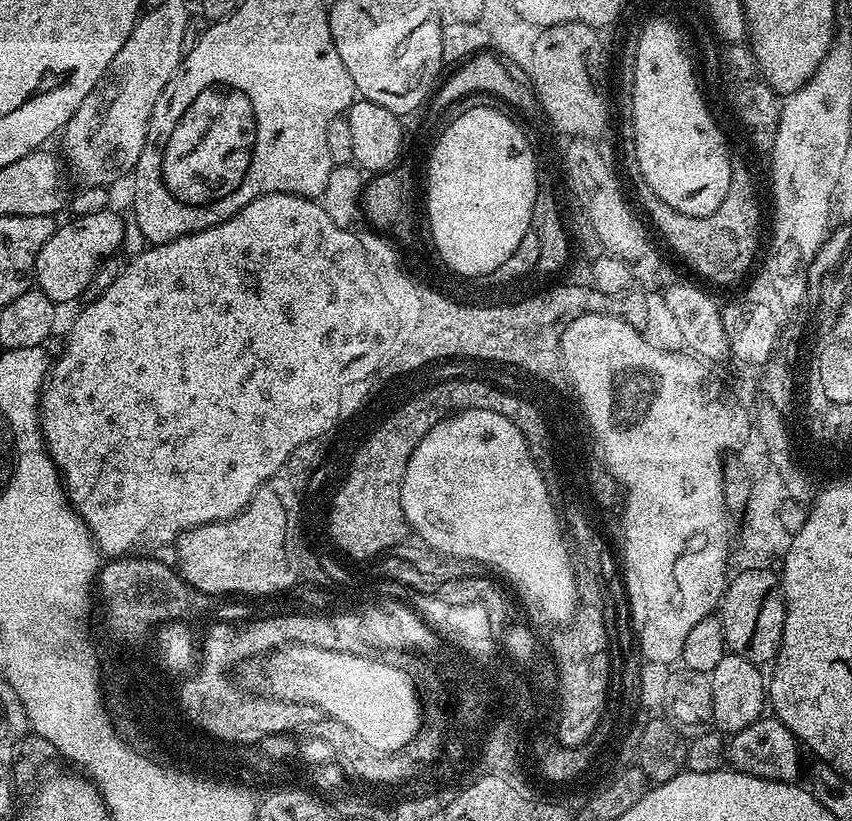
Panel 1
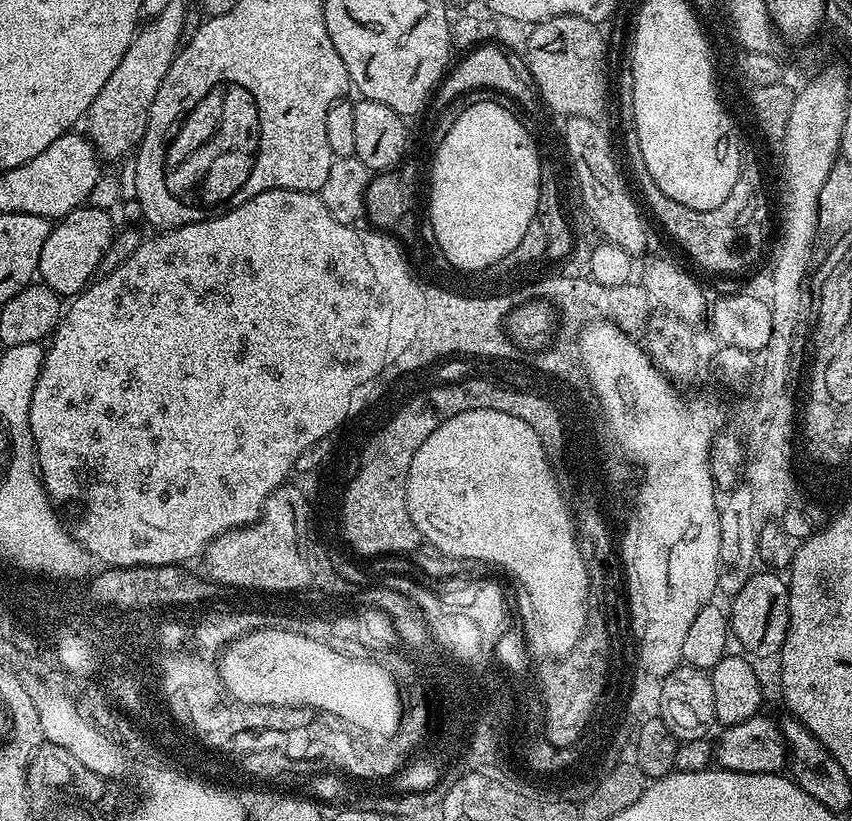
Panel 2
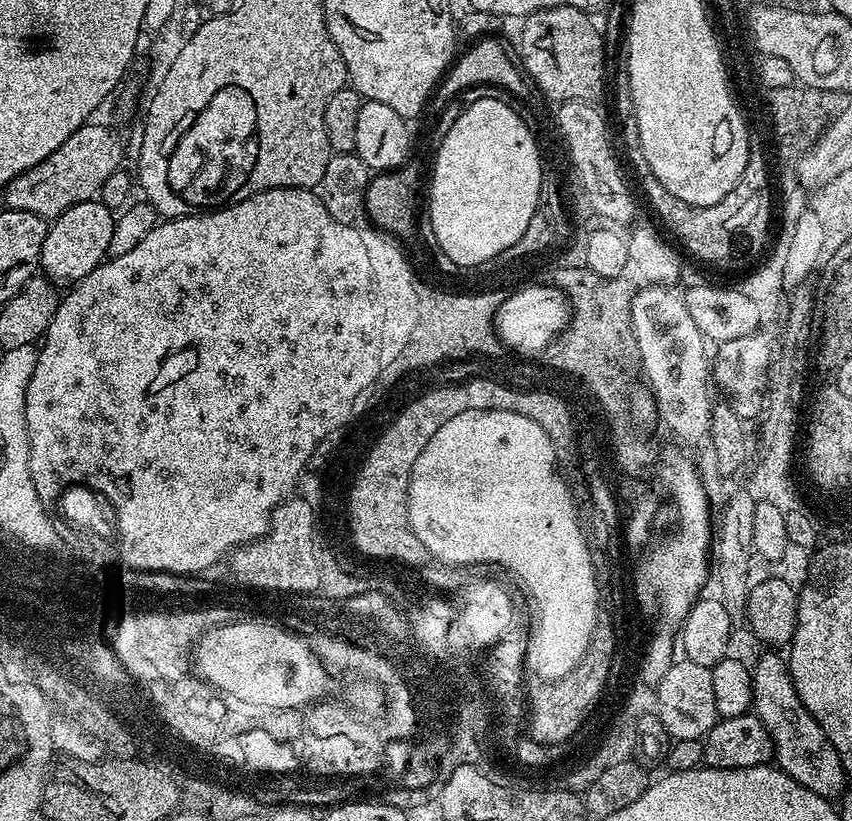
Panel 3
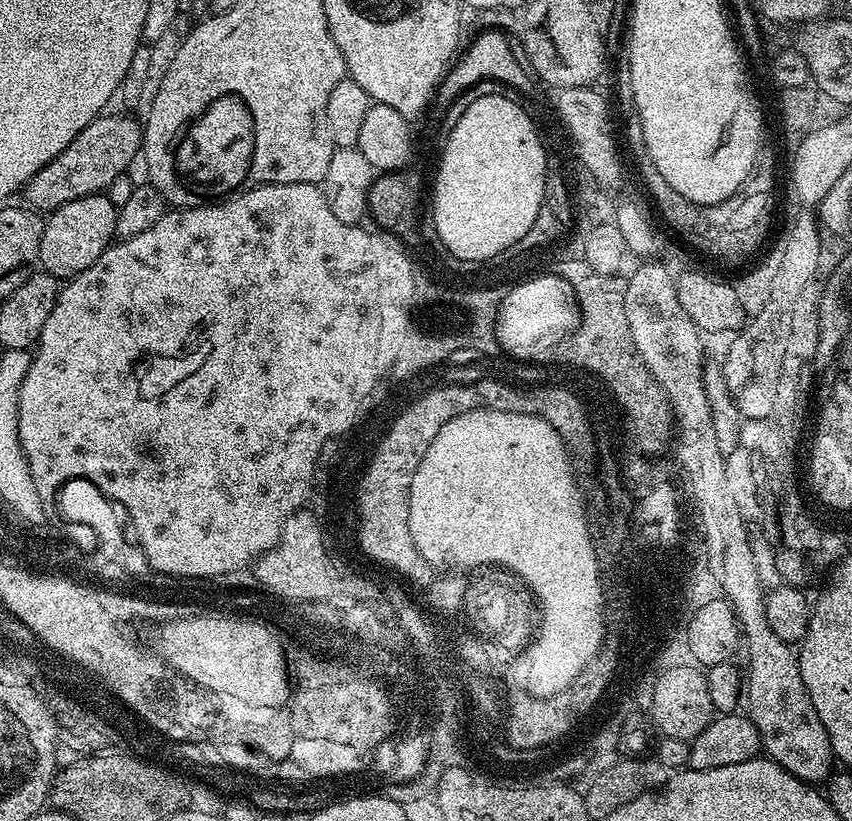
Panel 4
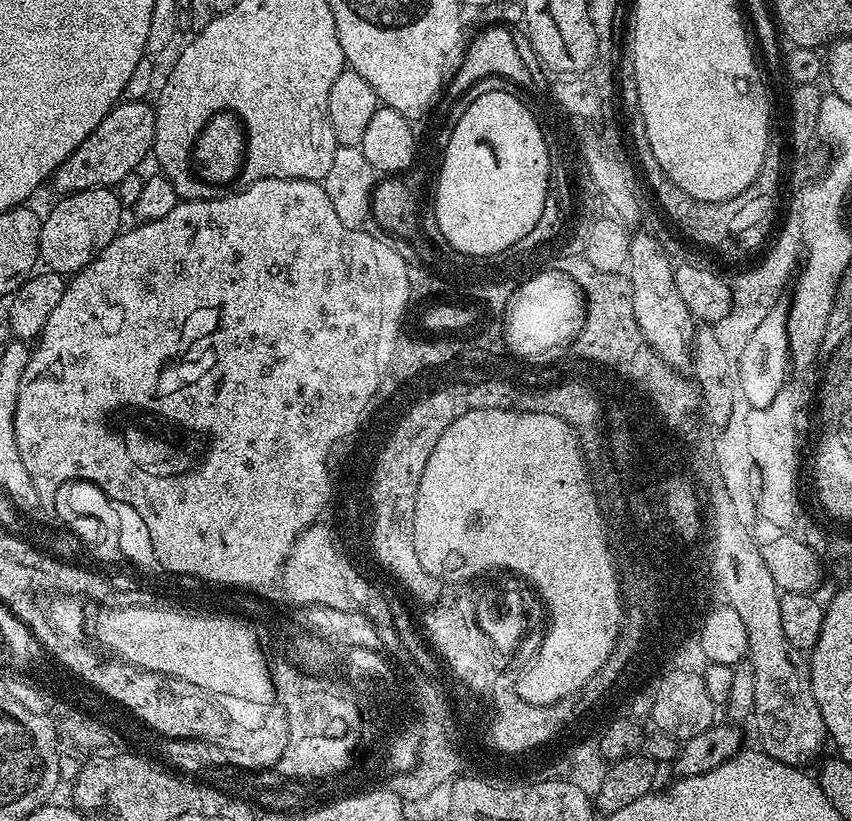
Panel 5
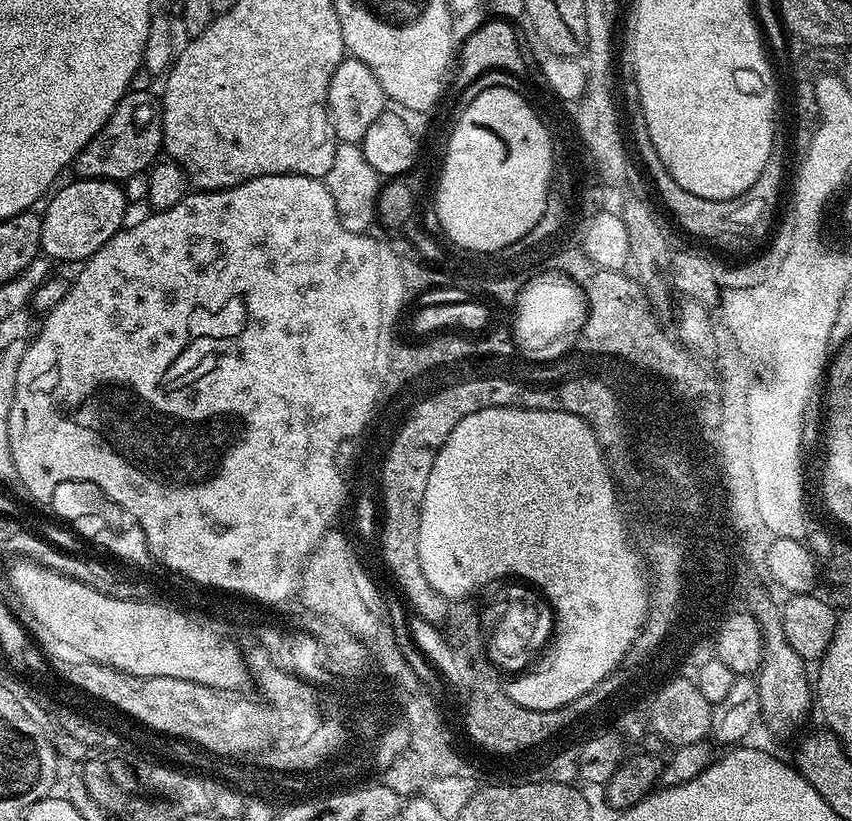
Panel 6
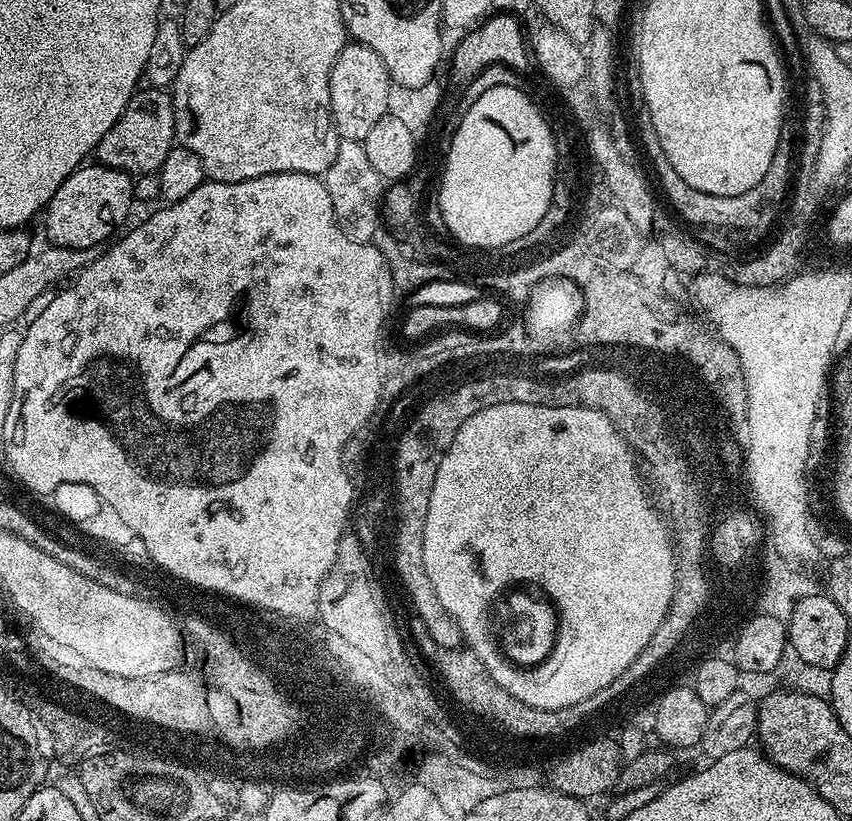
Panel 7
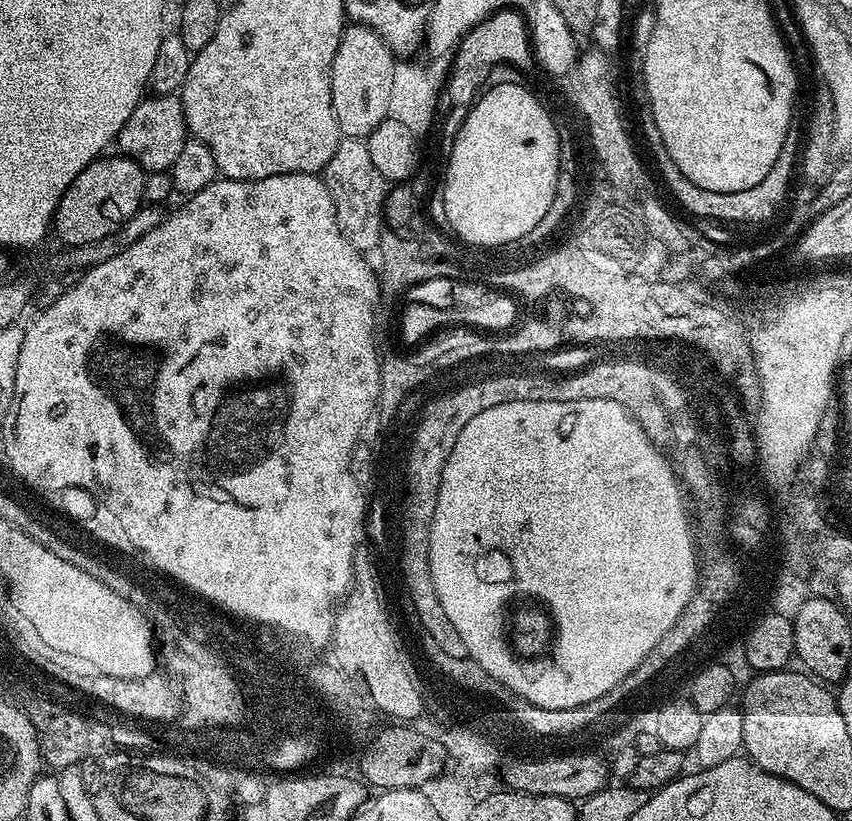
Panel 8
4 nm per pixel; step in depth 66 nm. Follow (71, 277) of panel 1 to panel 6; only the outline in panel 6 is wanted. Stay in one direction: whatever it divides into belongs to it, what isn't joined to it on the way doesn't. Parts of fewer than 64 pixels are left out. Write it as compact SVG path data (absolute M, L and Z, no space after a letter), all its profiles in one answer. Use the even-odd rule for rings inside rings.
M72 178L65 188L59 188L51 193L47 201L48 209L42 212L40 251L52 262L89 260L95 252L102 250L102 246L106 246L106 242L110 242L110 238L114 238L116 232L125 227L124 215L130 211L128 199L124 196L123 187L114 180Z

